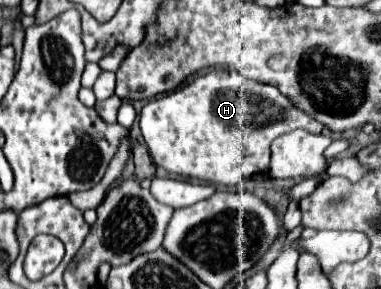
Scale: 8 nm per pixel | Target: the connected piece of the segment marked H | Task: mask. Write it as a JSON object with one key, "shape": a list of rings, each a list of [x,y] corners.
{"shape":[[[215,68],[203,76],[197,76],[193,82],[179,88],[177,92],[151,98],[141,110],[139,128],[149,146],[153,162],[165,168],[167,172],[179,174],[183,178],[197,178],[203,182],[237,186],[243,178],[261,174],[269,168],[271,142],[277,136],[293,132],[297,128],[319,134],[323,130],[323,124],[311,118],[309,114],[297,110],[275,86],[251,82],[233,68]]]}

